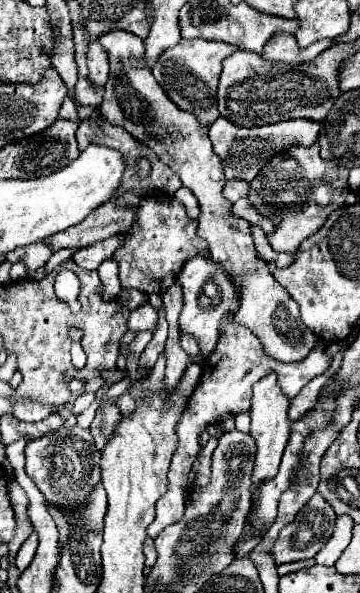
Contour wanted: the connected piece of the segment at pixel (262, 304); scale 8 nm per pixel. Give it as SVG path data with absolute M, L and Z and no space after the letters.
M108 30L98 38L98 42L110 56L110 78L104 86L106 94L100 110L110 124L122 126L136 140L154 150L164 164L172 166L180 174L182 184L196 194L202 212L198 216L198 234L208 240L210 256L220 262L240 286L240 310L234 314L234 320L260 338L268 356L280 362L298 362L306 358L318 340L300 320L298 304L274 280L266 262L256 258L252 224L232 214L232 204L222 194L226 184L224 164L212 150L208 128L200 128L192 114L178 110L170 102L160 84L154 80L150 68L132 66L132 58L140 60L144 56L144 42L136 38L136 34L126 30Z

